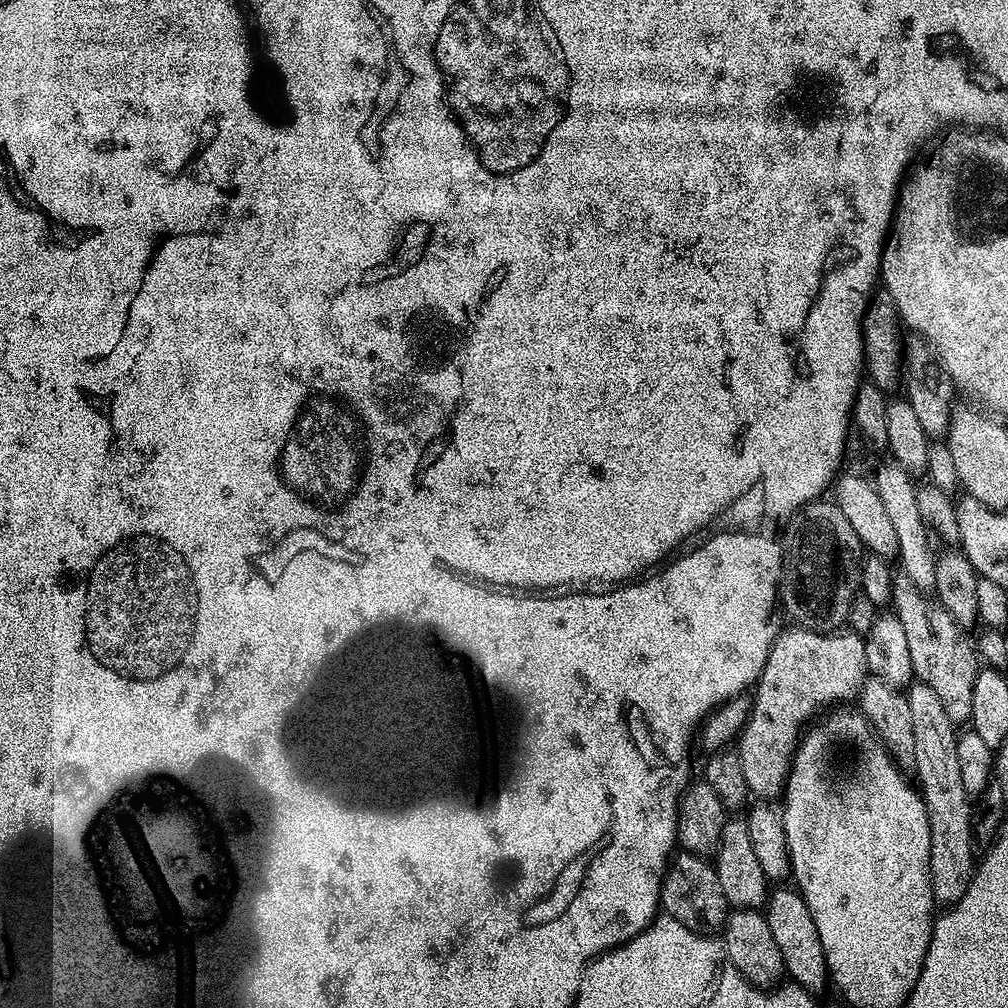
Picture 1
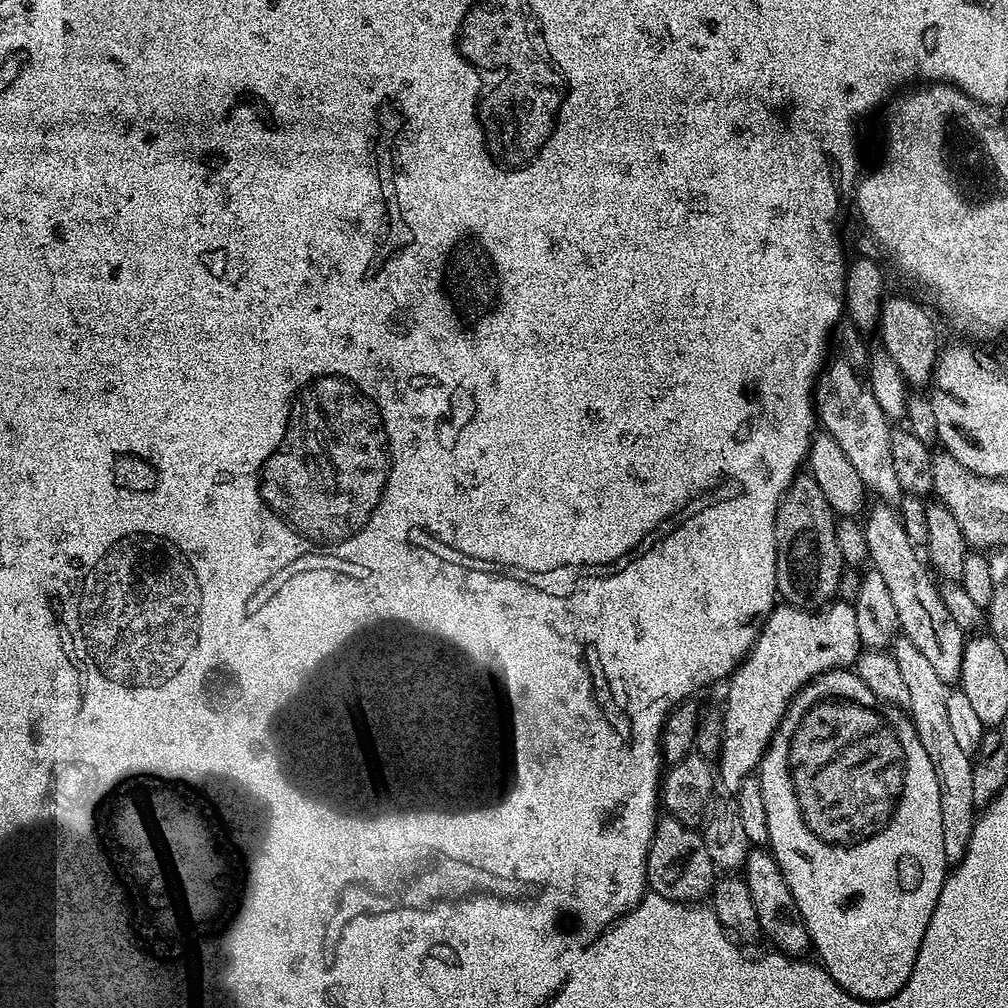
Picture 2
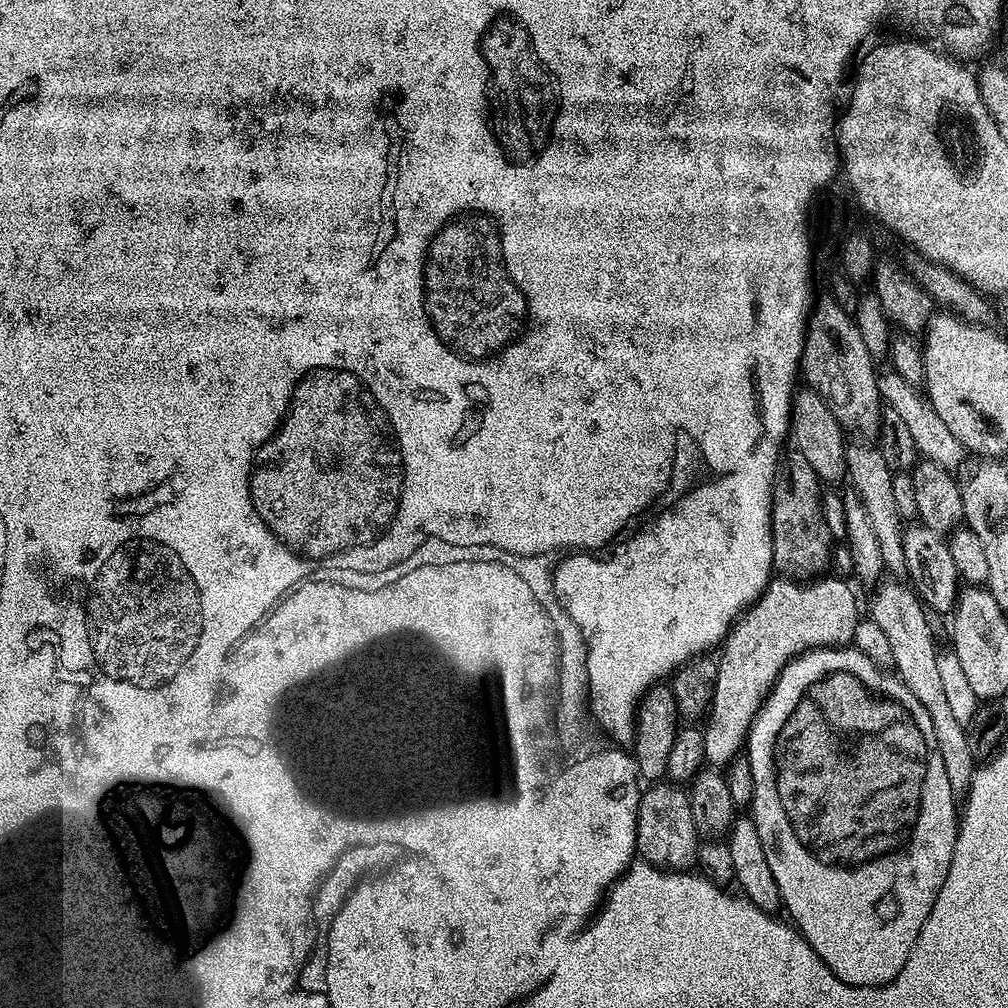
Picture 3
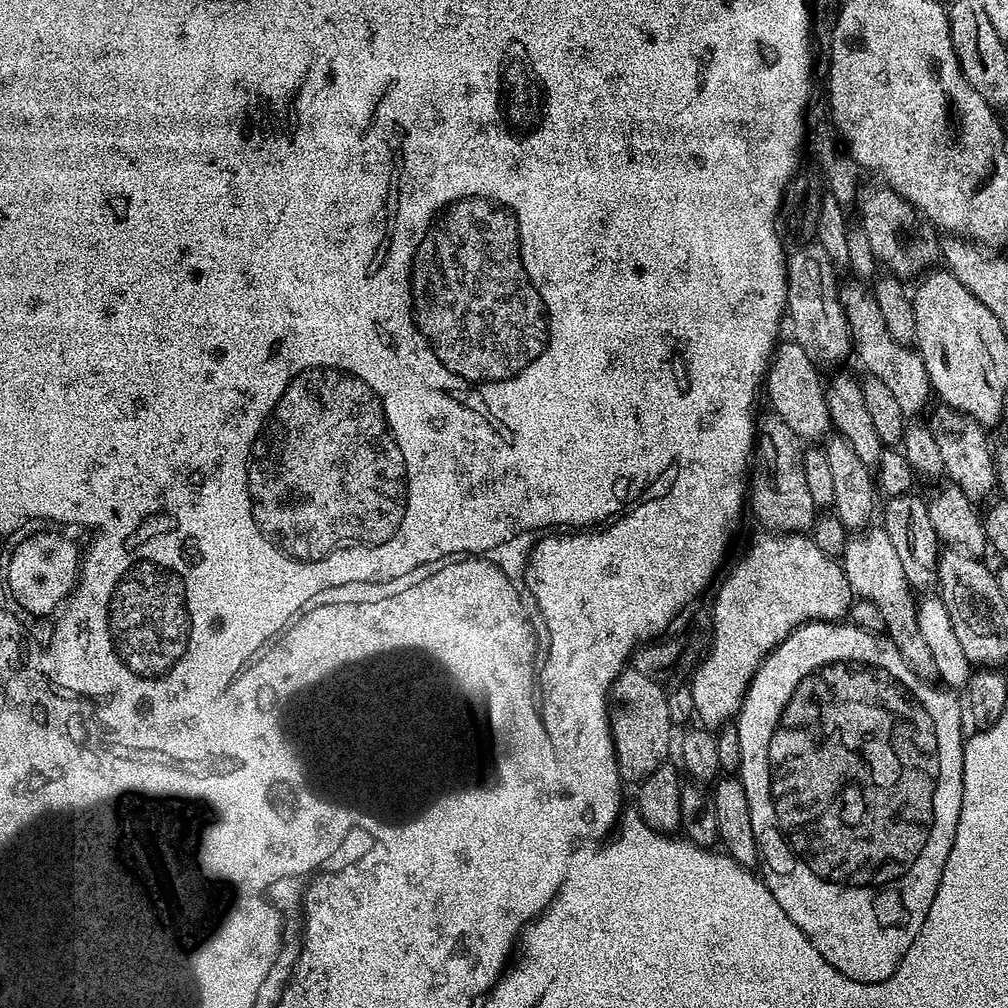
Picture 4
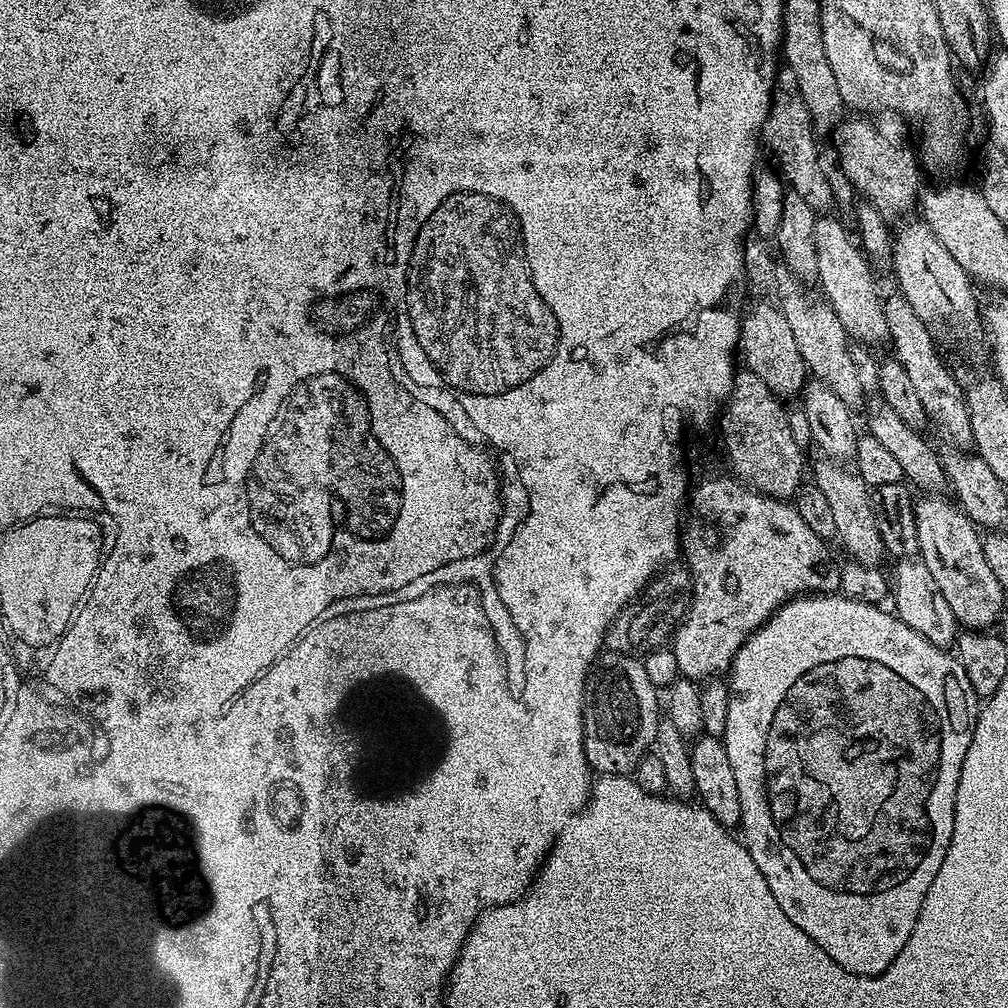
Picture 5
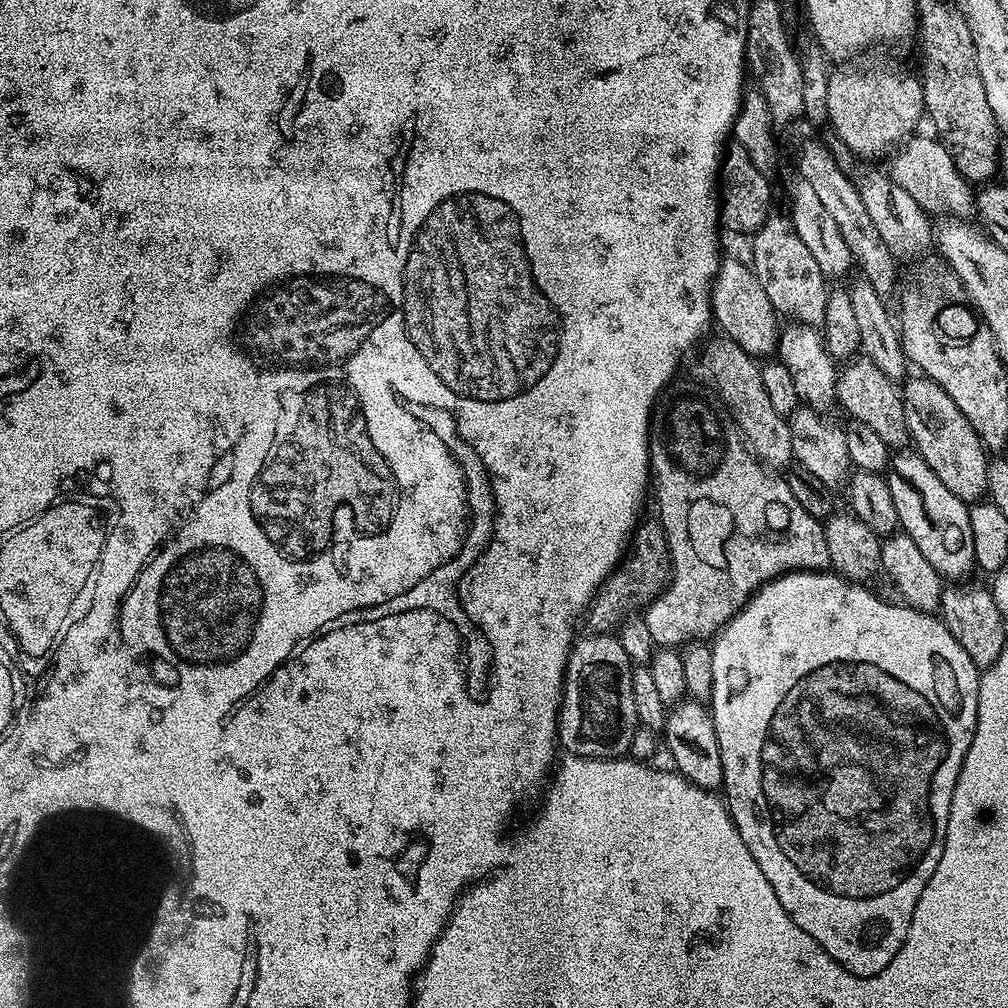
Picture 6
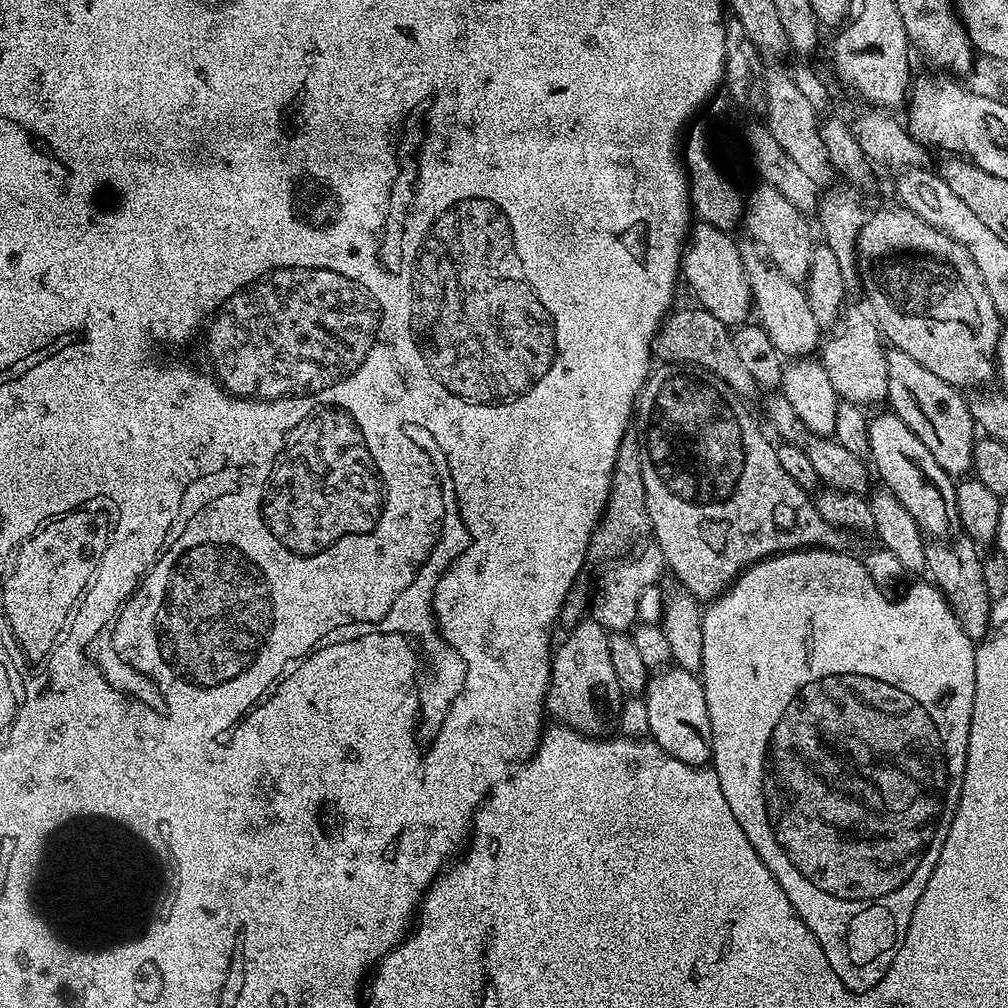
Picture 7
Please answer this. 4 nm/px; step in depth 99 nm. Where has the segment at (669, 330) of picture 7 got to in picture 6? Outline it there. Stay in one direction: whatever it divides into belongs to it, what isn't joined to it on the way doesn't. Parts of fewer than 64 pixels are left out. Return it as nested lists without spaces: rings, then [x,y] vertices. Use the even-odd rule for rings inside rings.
[[[720,334],[717,337],[717,340],[709,339],[703,345],[705,346],[704,364],[708,367],[709,378],[716,383],[716,388],[720,391],[725,406],[729,408],[727,411],[730,413],[731,420],[736,423],[736,429],[753,456],[765,468],[769,470],[787,469],[794,460],[792,425],[786,417],[774,410],[773,403],[770,402],[769,395],[766,394],[766,387],[762,382],[761,365],[757,357],[746,354],[746,350],[738,346],[738,342],[729,340],[727,336]]]

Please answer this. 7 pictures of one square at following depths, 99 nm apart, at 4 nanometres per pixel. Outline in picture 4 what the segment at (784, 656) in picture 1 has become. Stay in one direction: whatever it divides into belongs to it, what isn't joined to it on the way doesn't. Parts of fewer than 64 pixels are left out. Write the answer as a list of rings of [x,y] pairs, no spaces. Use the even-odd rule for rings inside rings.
[[[767,530],[757,531],[757,536],[748,544],[748,549],[737,558],[727,569],[728,577],[724,581],[719,581],[720,589],[716,592],[716,597],[712,600],[712,632],[710,631],[710,643],[703,653],[702,659],[695,665],[696,673],[690,679],[690,687],[692,689],[692,711],[698,717],[699,723],[709,730],[719,729],[722,725],[731,721],[733,717],[739,713],[740,707],[744,704],[744,695],[748,693],[750,682],[754,678],[756,671],[760,669],[760,663],[765,660],[771,652],[773,652],[779,644],[789,636],[795,628],[801,628],[804,624],[810,624],[817,620],[827,620],[829,622],[840,622],[849,615],[854,599],[854,593],[850,582],[844,573],[843,563],[835,556],[827,556],[822,554],[822,550],[818,550],[818,546],[813,542],[811,535],[801,534],[799,532],[770,532]]]

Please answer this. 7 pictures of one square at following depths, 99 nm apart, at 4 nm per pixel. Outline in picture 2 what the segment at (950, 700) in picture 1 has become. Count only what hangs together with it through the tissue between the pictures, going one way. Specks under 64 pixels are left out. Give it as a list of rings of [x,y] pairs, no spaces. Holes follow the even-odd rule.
[[[876,502],[871,508],[872,505],[862,520],[865,540],[868,543],[868,560],[871,567],[876,568],[878,574],[882,574],[887,588],[890,589],[897,625],[902,634],[910,642],[914,642],[918,650],[922,650],[922,654],[930,662],[938,678],[942,678],[945,686],[955,685],[962,670],[966,633],[954,622],[950,611],[943,604],[937,581],[921,553],[920,556],[916,553],[919,552],[917,545],[908,537],[905,521],[897,509],[883,502]]]

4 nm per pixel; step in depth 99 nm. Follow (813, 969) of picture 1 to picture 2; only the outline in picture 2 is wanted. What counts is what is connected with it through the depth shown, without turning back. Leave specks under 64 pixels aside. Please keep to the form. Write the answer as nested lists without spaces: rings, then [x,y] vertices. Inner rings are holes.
[[[756,846],[749,851],[742,869],[742,879],[750,890],[750,898],[754,902],[754,914],[760,923],[760,932],[773,940],[775,947],[788,956],[797,958],[805,955],[804,951],[812,948],[812,939],[806,930],[806,922],[798,910],[798,902],[794,902],[794,894],[790,894],[790,886],[786,886],[786,878],[772,856],[771,851]]]

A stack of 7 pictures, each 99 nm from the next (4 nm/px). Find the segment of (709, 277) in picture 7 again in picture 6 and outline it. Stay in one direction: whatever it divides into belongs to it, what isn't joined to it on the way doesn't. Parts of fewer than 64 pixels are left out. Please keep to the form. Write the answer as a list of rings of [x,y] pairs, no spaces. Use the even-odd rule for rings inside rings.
[[[721,259],[720,271],[712,281],[712,314],[718,328],[720,324],[719,331],[729,340],[738,342],[746,354],[768,358],[777,351],[782,331],[782,324],[779,324],[781,321],[770,298],[766,298],[766,290],[762,290],[762,282],[758,282],[745,261],[743,264],[740,260]]]

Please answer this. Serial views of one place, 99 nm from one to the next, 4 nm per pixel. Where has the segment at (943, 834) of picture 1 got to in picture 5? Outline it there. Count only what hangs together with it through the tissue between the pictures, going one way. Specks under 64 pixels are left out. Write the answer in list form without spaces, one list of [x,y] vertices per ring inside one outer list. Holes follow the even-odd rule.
[[[820,458],[816,465],[811,465],[810,472],[814,475],[814,482],[826,494],[828,505],[834,509],[834,526],[836,527],[836,540],[844,543],[853,561],[879,565],[880,555],[885,555],[882,536],[878,532],[878,522],[875,521],[870,489],[862,482],[862,478],[847,463],[829,458]]]

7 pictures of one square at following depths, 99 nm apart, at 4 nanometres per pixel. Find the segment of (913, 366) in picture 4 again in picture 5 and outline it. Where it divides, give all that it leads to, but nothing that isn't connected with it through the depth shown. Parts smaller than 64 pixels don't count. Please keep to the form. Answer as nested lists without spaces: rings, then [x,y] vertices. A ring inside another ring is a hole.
[[[821,215],[814,226],[814,250],[818,250],[817,279],[818,284],[824,287],[822,295],[834,314],[838,314],[838,322],[842,322],[846,334],[853,341],[867,346],[875,346],[883,340],[885,343],[889,339],[888,326],[882,292],[876,289],[872,281],[874,270],[853,233],[851,236],[832,216]]]

